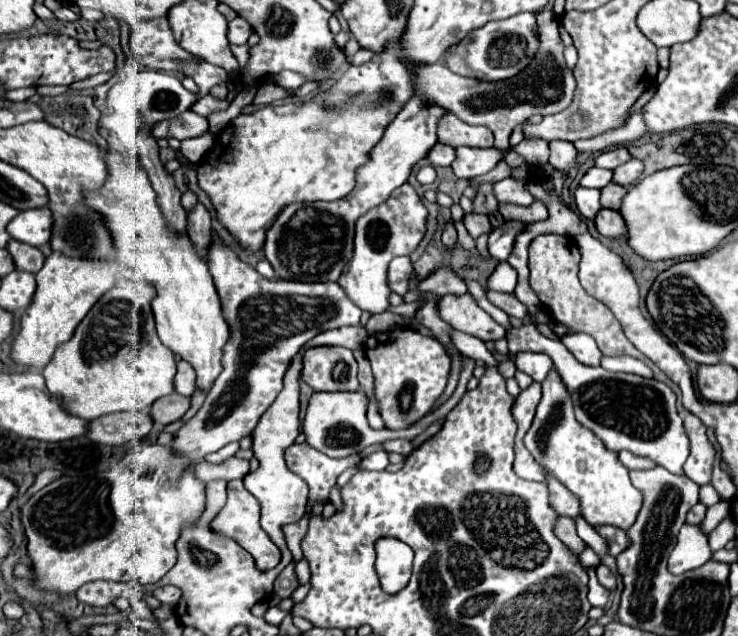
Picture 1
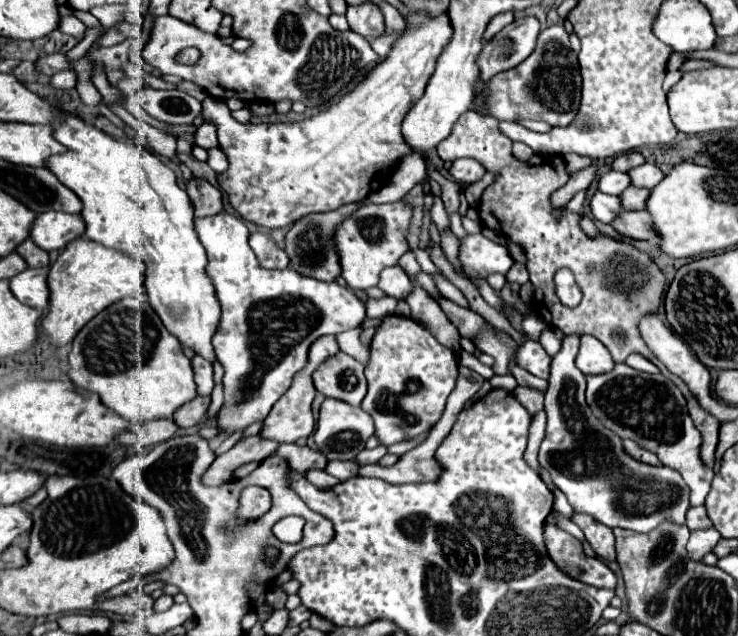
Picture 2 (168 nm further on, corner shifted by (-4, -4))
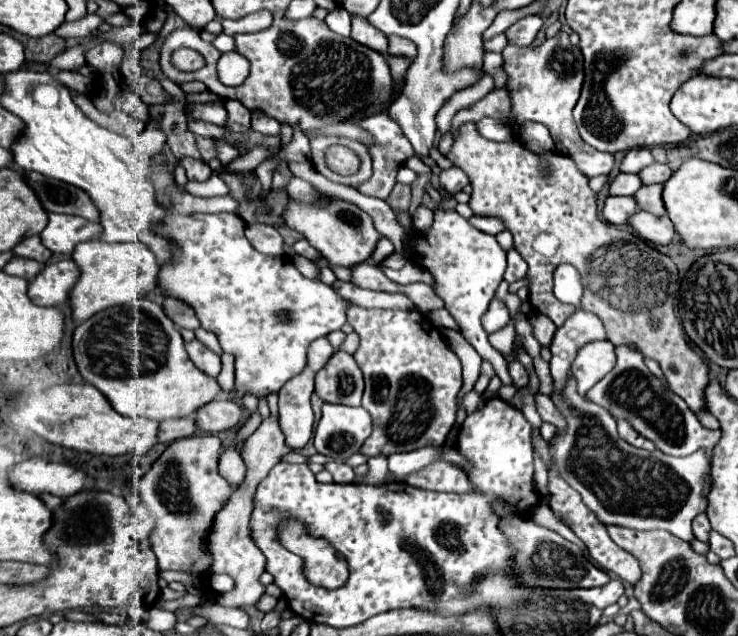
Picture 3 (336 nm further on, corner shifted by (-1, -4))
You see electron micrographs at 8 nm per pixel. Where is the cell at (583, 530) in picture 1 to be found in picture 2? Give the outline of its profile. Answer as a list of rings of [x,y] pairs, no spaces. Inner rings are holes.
[[[554,491],[554,509],[560,513],[560,515],[564,515],[566,519],[572,519],[572,513],[574,513],[574,509],[570,507],[570,503],[566,501],[566,497],[560,493],[560,491]]]

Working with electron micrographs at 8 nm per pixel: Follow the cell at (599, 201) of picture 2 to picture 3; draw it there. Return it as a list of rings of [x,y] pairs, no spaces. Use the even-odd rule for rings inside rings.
[[[607,197],[603,215],[613,225],[627,225],[629,217],[639,211],[635,197]]]

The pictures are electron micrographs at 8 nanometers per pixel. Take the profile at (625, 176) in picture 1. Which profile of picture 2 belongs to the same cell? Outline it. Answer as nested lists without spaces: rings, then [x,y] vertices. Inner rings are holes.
[[[642,163],[642,165],[634,167],[634,169],[630,169],[628,175],[630,175],[630,181],[632,181],[634,187],[644,187],[644,189],[652,189],[664,177],[664,173],[652,163]]]

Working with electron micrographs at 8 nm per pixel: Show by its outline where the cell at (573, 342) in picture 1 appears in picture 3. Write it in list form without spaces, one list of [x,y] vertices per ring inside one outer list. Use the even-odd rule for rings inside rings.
[[[591,341],[583,345],[571,363],[571,373],[577,379],[577,389],[585,395],[615,367],[615,345],[611,341]]]

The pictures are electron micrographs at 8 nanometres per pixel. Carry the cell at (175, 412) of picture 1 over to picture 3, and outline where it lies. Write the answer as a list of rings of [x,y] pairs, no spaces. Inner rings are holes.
[[[229,399],[211,401],[203,409],[199,409],[195,415],[199,429],[209,431],[209,433],[219,433],[225,429],[241,427],[247,417],[249,413],[237,401],[229,401]]]

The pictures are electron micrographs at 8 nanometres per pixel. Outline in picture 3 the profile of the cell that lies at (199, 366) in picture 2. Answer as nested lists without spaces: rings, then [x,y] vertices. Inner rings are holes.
[[[193,339],[189,343],[185,343],[185,349],[187,349],[187,355],[189,359],[207,375],[211,377],[217,377],[219,371],[221,371],[221,359],[217,353],[213,353],[211,349],[207,349],[201,341]]]

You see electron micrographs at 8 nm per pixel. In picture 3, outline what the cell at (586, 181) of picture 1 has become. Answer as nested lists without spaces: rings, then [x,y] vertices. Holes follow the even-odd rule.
[[[619,173],[611,185],[609,193],[611,195],[635,195],[641,189],[641,177],[639,175],[629,175],[629,173]]]

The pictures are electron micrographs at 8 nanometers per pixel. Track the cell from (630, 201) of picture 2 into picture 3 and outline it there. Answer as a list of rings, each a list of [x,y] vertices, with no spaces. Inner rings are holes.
[[[643,185],[637,193],[635,199],[639,201],[639,207],[653,213],[653,215],[665,215],[665,205],[663,205],[663,185]]]

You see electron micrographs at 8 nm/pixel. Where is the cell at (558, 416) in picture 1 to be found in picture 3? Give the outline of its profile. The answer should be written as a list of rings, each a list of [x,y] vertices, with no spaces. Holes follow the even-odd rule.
[[[577,305],[577,311],[555,331],[551,343],[551,375],[555,379],[553,403],[565,415],[569,427],[565,433],[553,437],[553,455],[559,475],[583,497],[583,503],[599,517],[605,525],[621,525],[639,531],[665,529],[683,541],[693,539],[691,521],[695,515],[707,509],[707,497],[703,495],[711,487],[711,463],[705,451],[697,451],[689,457],[669,457],[659,449],[643,451],[623,443],[617,435],[617,423],[601,405],[585,401],[575,387],[575,379],[569,375],[571,361],[575,359],[581,345],[595,340],[605,340],[606,331],[599,317],[587,313]],[[611,499],[613,513],[611,513]],[[613,515],[613,523],[611,523]]]

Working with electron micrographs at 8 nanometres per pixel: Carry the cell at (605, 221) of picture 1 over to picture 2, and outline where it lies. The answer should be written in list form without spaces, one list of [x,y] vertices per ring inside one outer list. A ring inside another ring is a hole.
[[[622,211],[610,225],[628,239],[656,239],[650,215],[646,211]]]

